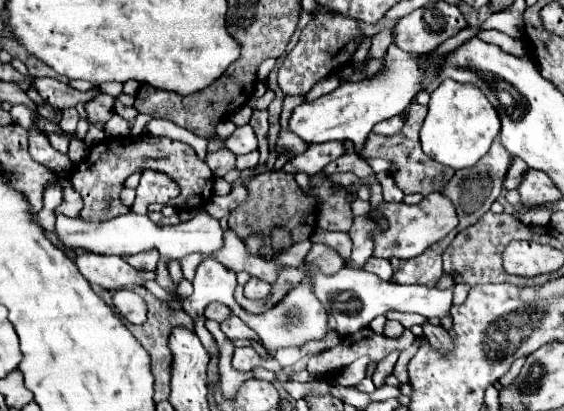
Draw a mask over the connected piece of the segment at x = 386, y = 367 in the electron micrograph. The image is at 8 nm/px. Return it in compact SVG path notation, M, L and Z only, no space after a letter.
M392 351L392 353L388 353L382 361L376 363L376 369L374 371L374 385L376 385L376 387L382 387L382 385L384 385L384 377L388 377L388 375L392 373L398 355L400 355L400 351Z

